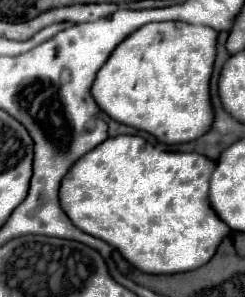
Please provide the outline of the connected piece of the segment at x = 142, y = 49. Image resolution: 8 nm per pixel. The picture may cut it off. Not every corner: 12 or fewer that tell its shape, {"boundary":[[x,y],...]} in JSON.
{"boundary":[[147,23],[91,87],[115,121],[187,143],[213,127],[219,33]]}

